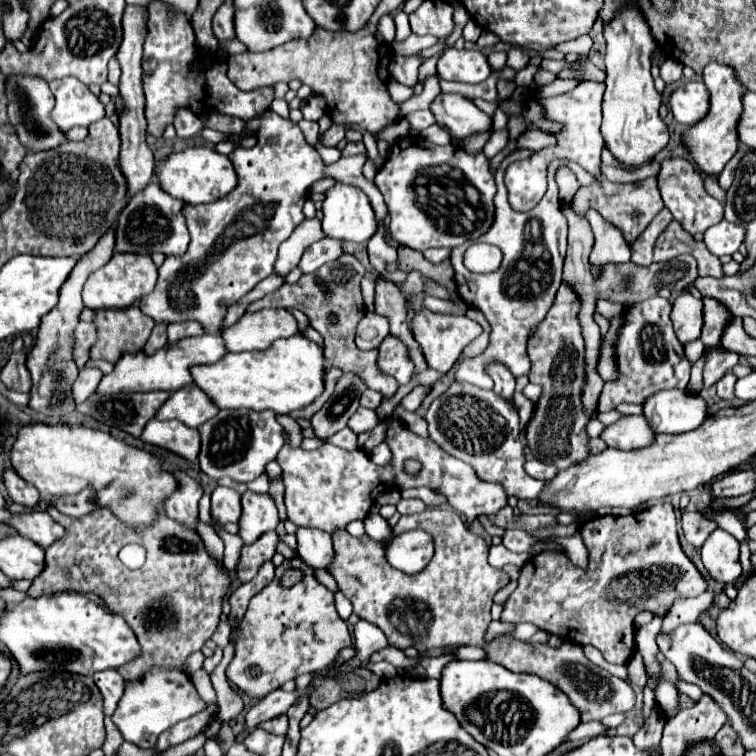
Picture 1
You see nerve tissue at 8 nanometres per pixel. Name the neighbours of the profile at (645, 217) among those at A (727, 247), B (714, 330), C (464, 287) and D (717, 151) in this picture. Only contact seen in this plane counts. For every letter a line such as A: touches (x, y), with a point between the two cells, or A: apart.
A: apart
B: apart
C: touches (588, 184)
D: apart

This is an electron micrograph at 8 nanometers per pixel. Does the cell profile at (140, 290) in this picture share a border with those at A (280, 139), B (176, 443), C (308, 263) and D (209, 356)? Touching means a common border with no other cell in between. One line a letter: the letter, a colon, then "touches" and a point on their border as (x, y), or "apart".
A: touches (152, 288)
B: apart
C: apart
D: apart

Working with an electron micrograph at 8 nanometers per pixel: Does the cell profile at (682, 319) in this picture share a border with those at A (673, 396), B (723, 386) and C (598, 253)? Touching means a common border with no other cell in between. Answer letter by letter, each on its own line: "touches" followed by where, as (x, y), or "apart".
A: apart
B: apart
C: apart

